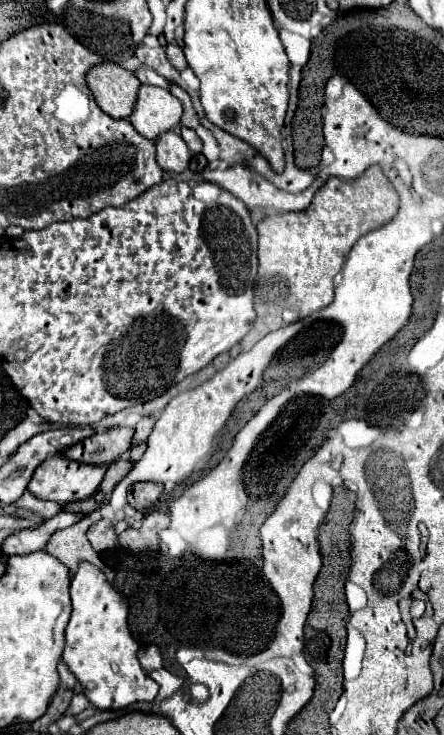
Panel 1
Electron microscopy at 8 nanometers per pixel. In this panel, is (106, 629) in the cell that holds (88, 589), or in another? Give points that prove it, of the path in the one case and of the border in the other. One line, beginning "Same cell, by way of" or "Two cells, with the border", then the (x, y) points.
Same cell, by way of (103, 618)

